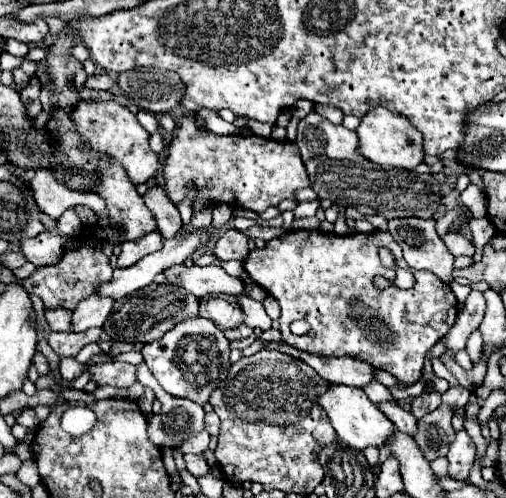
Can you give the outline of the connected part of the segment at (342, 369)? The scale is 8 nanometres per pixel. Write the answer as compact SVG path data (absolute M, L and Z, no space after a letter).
M285 342L283 344L269 344L269 350L283 350L285 354L291 354L295 358L303 358L311 368L317 370L317 374L321 374L321 378L325 378L331 384L347 384L347 386L355 386L355 388L363 388L371 382L375 382L375 368L363 360L357 358L321 358L315 354L305 354L301 350L293 350L289 348Z

